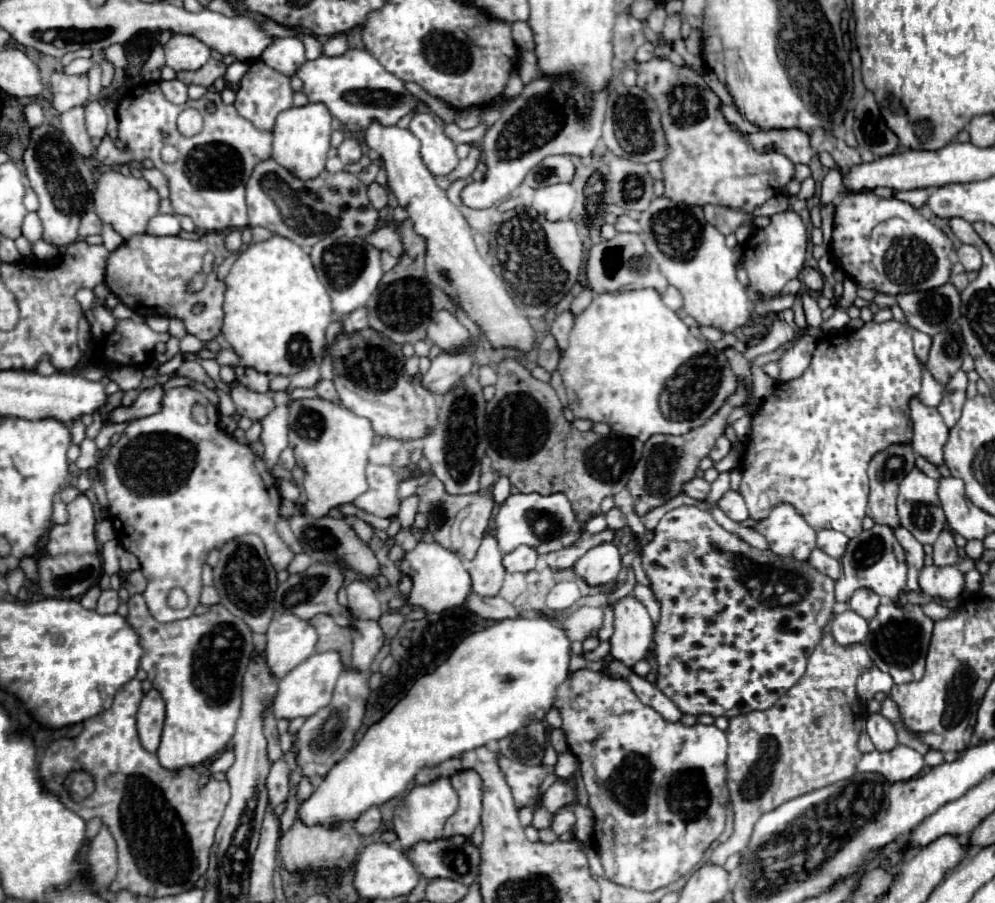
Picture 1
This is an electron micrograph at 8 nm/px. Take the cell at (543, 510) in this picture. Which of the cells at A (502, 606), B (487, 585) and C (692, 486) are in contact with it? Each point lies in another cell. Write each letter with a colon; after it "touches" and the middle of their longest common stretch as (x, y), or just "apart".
A: apart
B: touches (497, 543)
C: apart

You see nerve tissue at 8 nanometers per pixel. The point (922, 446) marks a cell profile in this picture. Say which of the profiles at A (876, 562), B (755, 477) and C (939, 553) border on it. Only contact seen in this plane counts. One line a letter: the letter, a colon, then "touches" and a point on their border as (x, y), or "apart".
A: apart
B: touches (910, 419)
C: apart

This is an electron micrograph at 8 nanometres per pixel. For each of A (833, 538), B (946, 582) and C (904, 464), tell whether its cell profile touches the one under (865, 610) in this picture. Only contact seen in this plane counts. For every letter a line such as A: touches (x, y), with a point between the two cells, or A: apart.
A: apart
B: apart
C: apart

